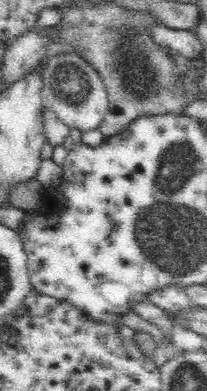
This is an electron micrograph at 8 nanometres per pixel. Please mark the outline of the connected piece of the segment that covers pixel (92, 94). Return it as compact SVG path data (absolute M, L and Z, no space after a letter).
M63 54L50 59L45 68L43 98L51 110L72 130L96 129L109 112L109 91L101 72L78 54Z

